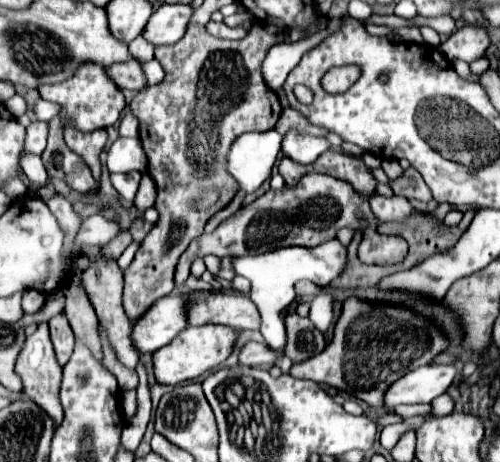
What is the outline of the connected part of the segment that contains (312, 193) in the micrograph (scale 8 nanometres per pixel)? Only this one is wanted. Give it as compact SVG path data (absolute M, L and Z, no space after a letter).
M308 173L294 187L266 191L250 205L240 207L240 211L234 217L226 219L214 233L204 233L202 237L194 239L194 243L190 243L176 265L174 281L176 285L182 285L190 275L192 261L204 255L234 257L268 253L290 245L316 247L330 239L336 239L336 233L344 227L352 231L362 229L364 235L376 231L378 219L374 219L374 213L370 209L370 195L360 195L358 191L354 191L354 187L350 187L350 183L344 183L336 177L324 173Z

